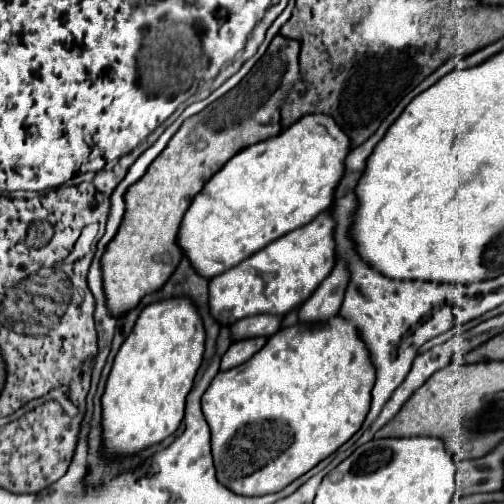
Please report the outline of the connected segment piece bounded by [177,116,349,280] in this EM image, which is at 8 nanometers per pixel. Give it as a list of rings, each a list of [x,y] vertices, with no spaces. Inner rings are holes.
[[[305,116],[285,132],[239,152],[203,186],[181,220],[177,244],[189,258],[191,268],[199,276],[209,280],[213,276],[219,276],[227,268],[235,268],[247,256],[263,250],[273,240],[309,224],[317,214],[331,206],[335,186],[343,176],[343,160],[347,152],[349,138],[345,138],[345,132],[341,132],[341,128],[337,128],[333,118],[329,116]]]

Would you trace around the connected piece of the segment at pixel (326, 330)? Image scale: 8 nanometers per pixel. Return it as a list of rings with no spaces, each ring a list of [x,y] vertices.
[[[335,316],[315,326],[295,324],[279,330],[249,364],[241,364],[241,368],[233,368],[231,372],[219,372],[203,394],[203,414],[211,428],[217,480],[239,496],[261,496],[283,490],[361,428],[369,412],[373,384],[375,368],[369,352],[355,328],[343,318]]]

